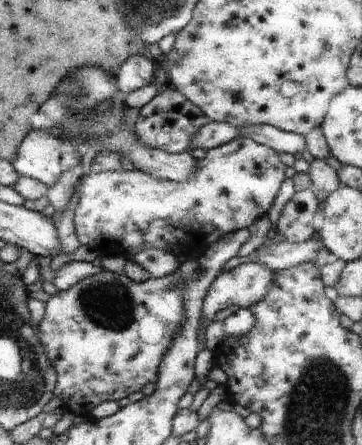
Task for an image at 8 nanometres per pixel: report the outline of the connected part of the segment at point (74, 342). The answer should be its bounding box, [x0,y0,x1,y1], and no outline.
[38,261,200,417]

